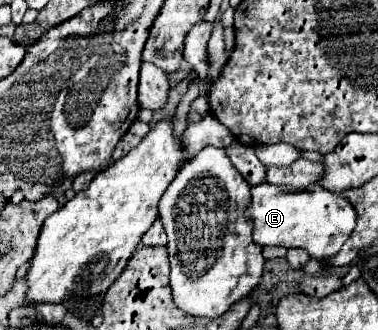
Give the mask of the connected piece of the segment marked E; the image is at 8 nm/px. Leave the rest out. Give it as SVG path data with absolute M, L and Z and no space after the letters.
M263 181L251 187L251 203L247 215L253 221L253 241L261 247L281 245L287 249L305 249L313 259L327 259L339 253L356 224L355 209L347 199L337 193L329 193L321 185L311 185L305 191L283 193L279 187Z

